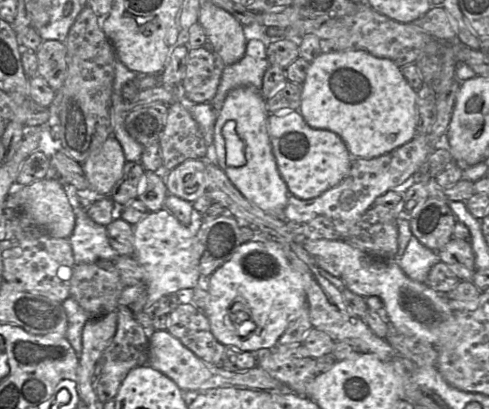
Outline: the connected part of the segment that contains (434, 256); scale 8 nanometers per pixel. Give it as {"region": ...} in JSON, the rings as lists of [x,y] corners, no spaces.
{"region":[[[412,235],[405,252],[398,259],[398,264],[410,279],[426,284],[430,269],[438,261],[439,254]]]}

